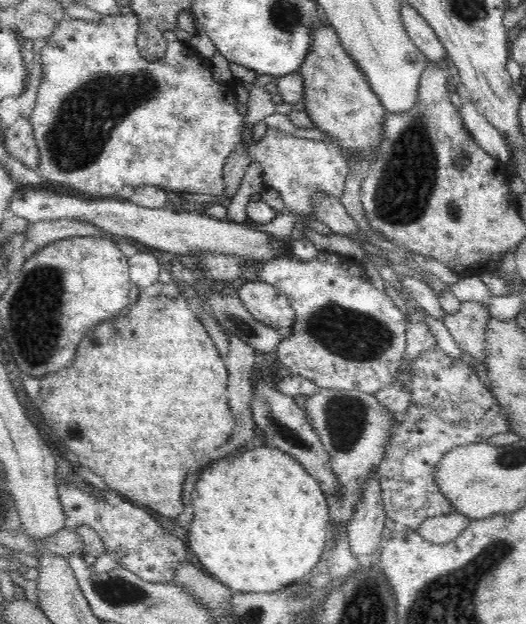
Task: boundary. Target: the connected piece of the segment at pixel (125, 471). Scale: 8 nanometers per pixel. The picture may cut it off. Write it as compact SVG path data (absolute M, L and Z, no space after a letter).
M159 281L140 291L138 301L132 305L130 313L119 318L106 320L90 329L82 338L80 345L77 347L74 361L72 365L56 371L56 373L48 373L39 377L40 395L38 402L34 405L38 406L42 412L42 417L46 424L56 433L65 447L70 447L68 454L74 453L74 463L78 461L80 465L92 469L97 483L104 488L117 491L122 495L123 499L130 500L138 507L148 507L160 516L168 518L177 518L184 513L184 505L182 505L182 487L188 479L188 473L194 469L194 465L204 459L204 455L216 451L220 445L224 445L228 441L228 437L232 435L232 412L230 412L230 404L228 404L228 393L226 393L226 383L228 383L228 369L226 363L222 361L220 353L214 341L210 338L206 327L202 321L190 310L186 299L181 291L176 287L174 281L162 284Z

